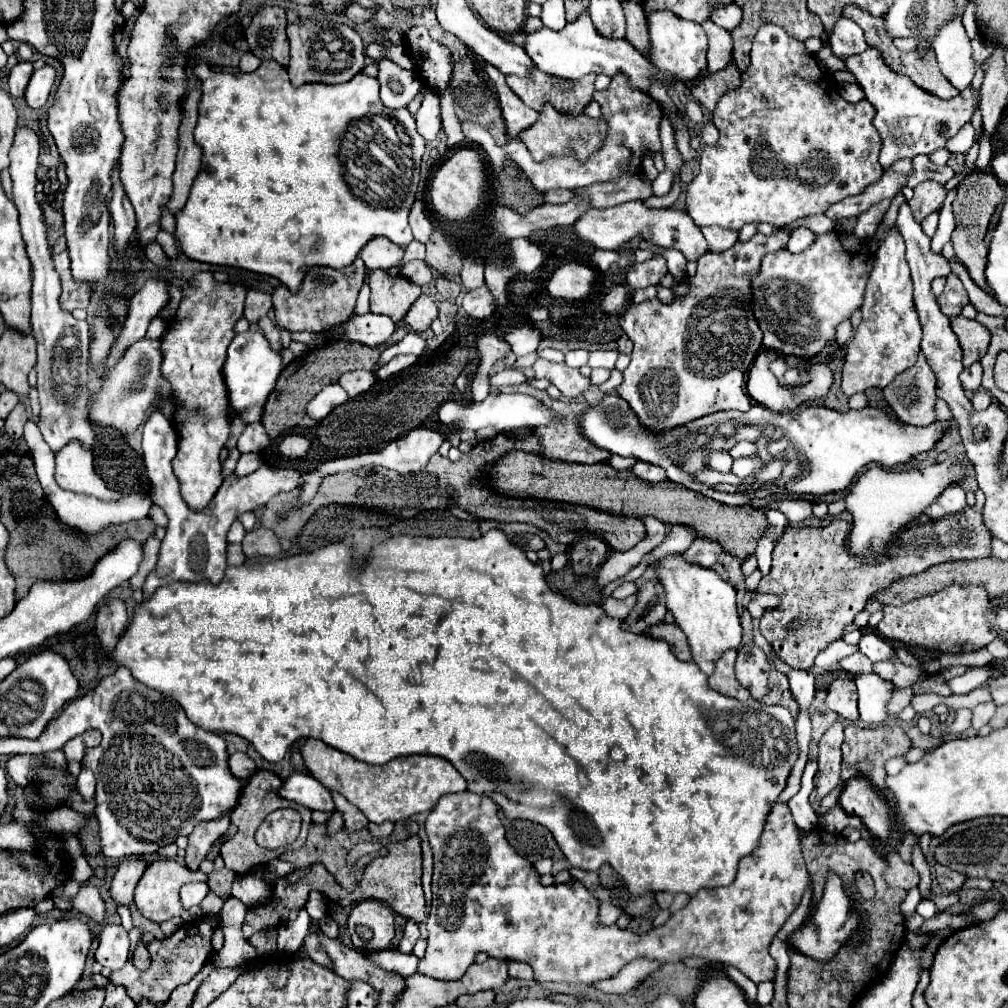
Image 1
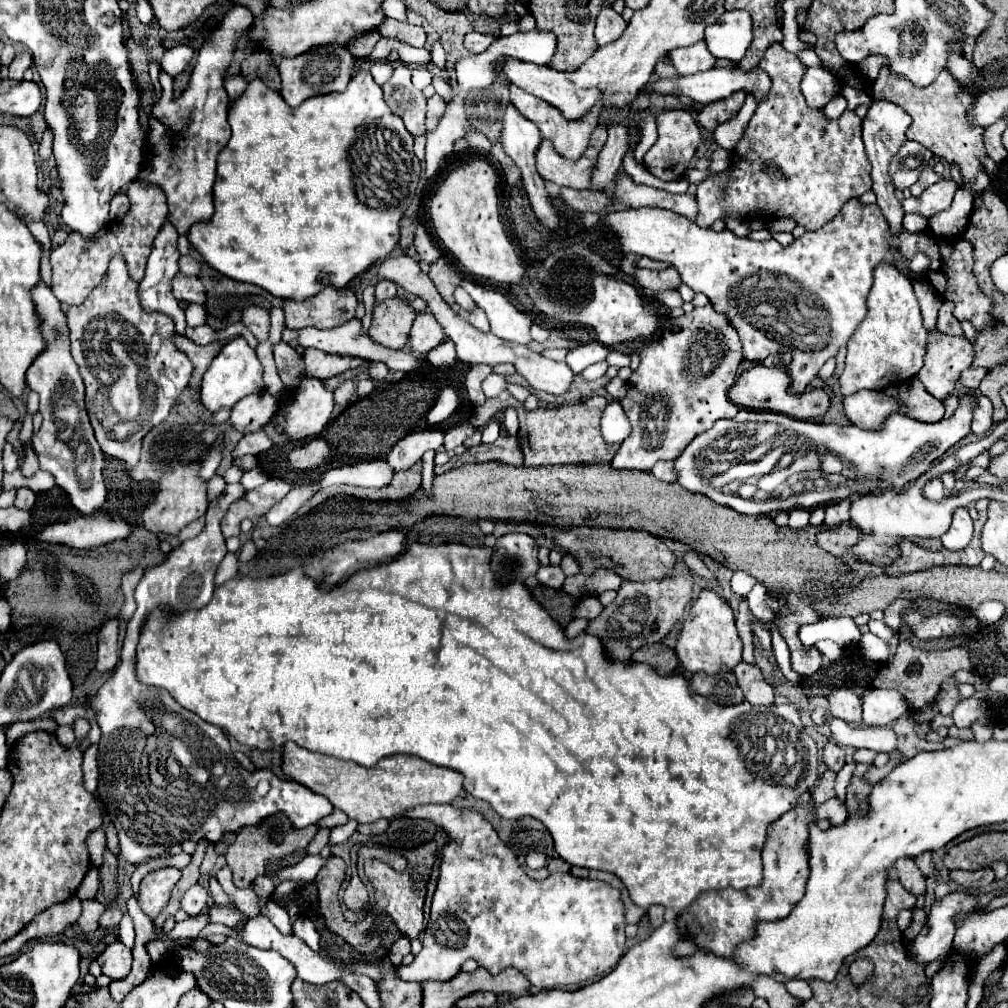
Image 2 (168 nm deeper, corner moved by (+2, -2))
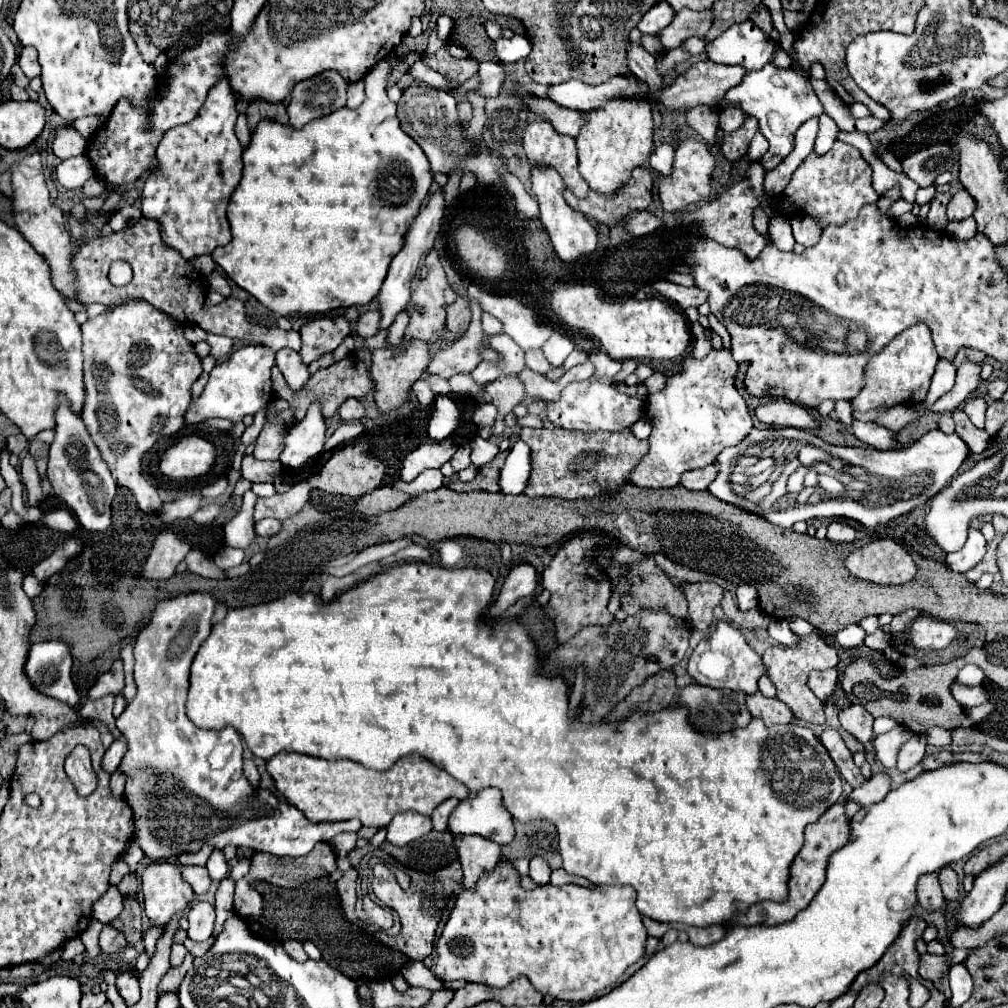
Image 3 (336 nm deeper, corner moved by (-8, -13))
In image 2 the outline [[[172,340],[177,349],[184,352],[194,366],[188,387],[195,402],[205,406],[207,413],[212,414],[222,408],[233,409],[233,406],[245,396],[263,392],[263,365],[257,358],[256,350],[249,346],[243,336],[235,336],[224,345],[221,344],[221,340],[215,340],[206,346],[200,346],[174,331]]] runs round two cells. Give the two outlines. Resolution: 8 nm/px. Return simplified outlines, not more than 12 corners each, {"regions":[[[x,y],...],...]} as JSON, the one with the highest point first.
{"regions":[[[174,331],[172,340],[194,366],[188,387],[200,402],[202,374],[224,345],[200,346]],[[235,336],[202,374],[209,414],[263,392],[256,350]]]}

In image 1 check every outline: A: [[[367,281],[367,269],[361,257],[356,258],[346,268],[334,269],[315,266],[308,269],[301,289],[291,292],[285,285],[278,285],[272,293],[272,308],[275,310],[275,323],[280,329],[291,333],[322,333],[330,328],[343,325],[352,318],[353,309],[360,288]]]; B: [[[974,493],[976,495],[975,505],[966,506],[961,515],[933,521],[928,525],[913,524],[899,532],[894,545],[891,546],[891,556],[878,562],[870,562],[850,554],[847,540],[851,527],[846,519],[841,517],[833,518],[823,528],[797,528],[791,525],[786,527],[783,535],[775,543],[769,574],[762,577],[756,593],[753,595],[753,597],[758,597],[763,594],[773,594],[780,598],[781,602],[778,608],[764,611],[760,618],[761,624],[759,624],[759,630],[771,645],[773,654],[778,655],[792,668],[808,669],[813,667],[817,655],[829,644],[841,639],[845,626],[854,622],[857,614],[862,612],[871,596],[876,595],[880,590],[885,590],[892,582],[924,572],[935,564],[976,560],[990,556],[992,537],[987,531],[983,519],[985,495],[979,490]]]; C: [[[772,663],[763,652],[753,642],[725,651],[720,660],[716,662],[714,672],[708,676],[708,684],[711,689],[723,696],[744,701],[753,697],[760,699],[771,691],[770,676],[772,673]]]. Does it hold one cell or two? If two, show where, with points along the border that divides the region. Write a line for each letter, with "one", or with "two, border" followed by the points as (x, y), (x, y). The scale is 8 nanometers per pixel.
A: one
B: one
C: two, border (737, 649), (733, 666), (735, 678), (750, 696)

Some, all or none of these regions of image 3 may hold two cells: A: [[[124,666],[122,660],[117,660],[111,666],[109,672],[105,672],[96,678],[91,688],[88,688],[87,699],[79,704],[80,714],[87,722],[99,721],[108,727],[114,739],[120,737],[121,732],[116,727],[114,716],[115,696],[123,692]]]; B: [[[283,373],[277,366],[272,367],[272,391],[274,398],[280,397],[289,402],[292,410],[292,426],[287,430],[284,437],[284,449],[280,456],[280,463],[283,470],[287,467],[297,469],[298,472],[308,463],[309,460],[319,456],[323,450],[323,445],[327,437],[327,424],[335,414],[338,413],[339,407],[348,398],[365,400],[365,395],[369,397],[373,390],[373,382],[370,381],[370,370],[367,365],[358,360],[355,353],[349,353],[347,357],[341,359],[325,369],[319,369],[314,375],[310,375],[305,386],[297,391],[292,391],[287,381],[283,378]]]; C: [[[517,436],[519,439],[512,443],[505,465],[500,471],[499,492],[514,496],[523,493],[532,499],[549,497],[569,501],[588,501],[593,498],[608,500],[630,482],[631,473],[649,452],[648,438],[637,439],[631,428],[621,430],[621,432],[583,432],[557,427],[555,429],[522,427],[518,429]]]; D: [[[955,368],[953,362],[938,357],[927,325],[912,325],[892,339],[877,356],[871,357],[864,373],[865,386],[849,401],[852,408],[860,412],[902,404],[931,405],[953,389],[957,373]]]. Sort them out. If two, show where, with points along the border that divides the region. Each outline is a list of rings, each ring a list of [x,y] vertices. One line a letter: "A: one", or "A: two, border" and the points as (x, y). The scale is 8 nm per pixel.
A: two, border (114, 696), (107, 694), (96, 699), (87, 699)
B: two, border (325, 422), (322, 419), (320, 405), (312, 403), (306, 410), (304, 417), (293, 425)
C: two, border (519, 439), (530, 451), (531, 470), (522, 490), (523, 492)
D: two, border (940, 360), (935, 365), (927, 394), (923, 401), (924, 404)

